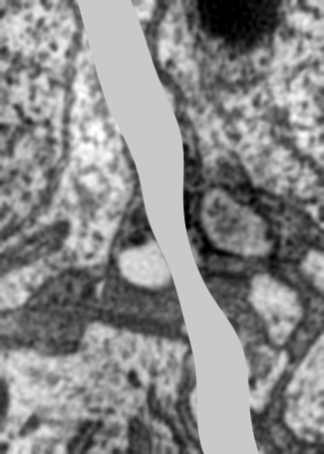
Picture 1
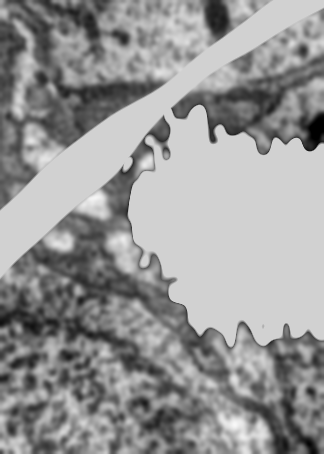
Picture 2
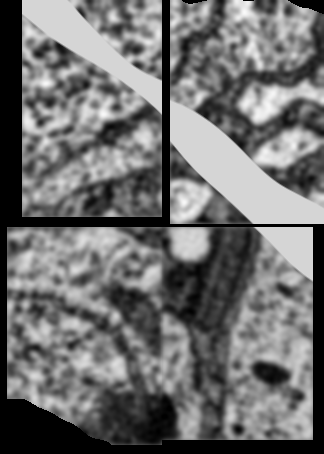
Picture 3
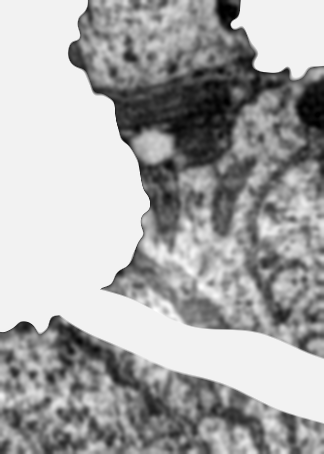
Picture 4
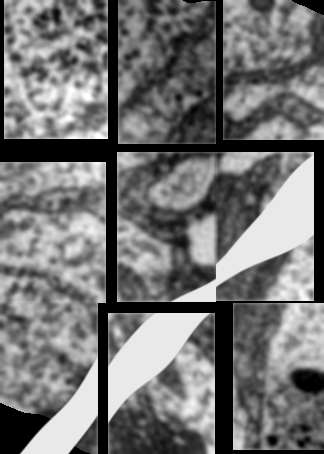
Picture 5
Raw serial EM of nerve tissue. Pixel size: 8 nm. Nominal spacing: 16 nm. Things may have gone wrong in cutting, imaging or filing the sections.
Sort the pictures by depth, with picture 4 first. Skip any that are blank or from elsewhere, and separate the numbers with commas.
4, 3, 5, 1, 2

